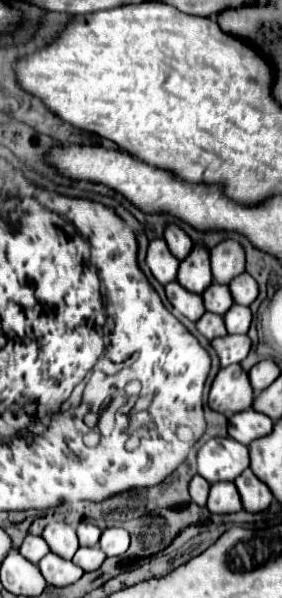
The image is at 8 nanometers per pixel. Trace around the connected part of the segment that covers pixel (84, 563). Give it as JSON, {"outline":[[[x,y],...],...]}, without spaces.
{"outline":[[[94,545],[94,547],[80,547],[72,561],[84,571],[96,571],[104,559],[106,559],[104,551],[98,545]]]}

